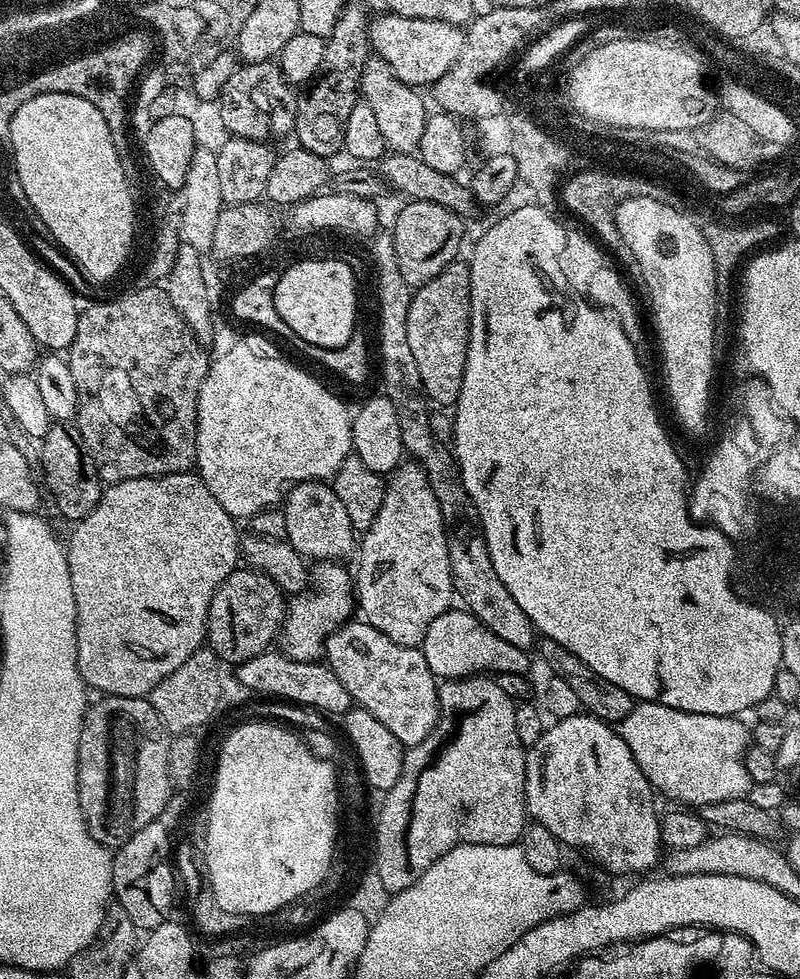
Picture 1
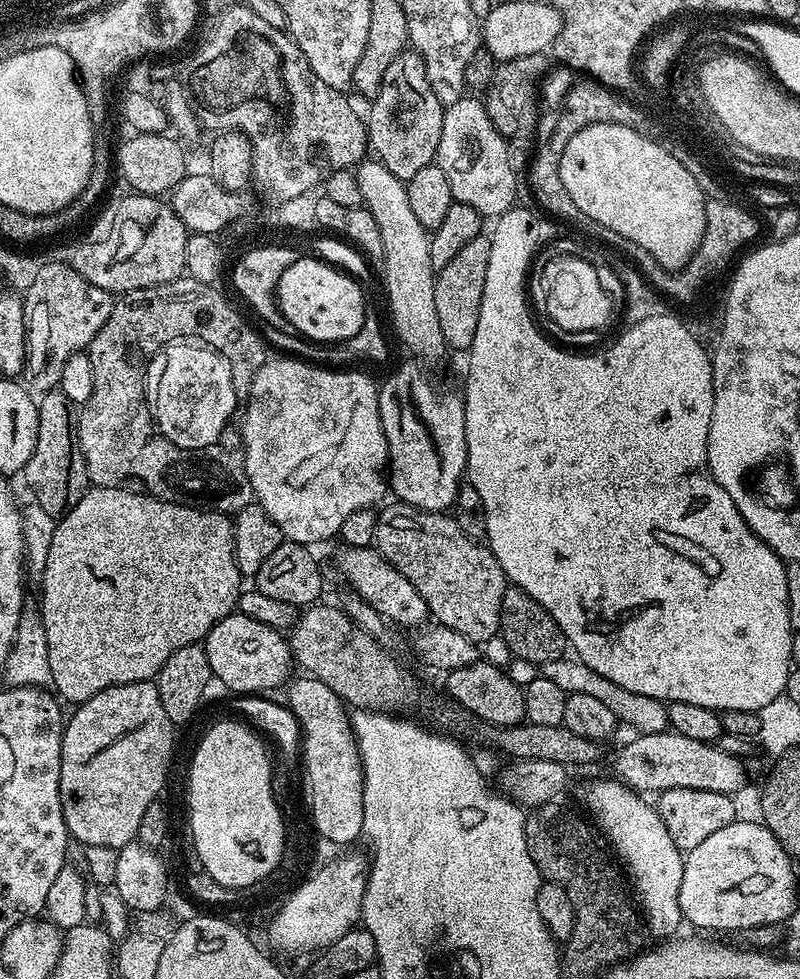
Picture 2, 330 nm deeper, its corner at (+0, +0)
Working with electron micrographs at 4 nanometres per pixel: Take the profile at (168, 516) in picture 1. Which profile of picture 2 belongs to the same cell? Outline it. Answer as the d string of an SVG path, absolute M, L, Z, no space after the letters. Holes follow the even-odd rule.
M95 486L89 487L78 502L78 506L74 506L65 516L55 521L56 529L48 540L48 553L44 556L44 573L40 576L38 611L46 634L46 650L52 675L51 687L61 701L69 700L72 706L79 706L110 686L152 680L159 676L166 658L170 658L174 650L182 650L182 646L201 643L214 625L222 622L222 618L232 615L242 591L242 577L234 554L232 521L231 515L205 510L203 507L176 504L174 501L160 500L157 496L149 496L142 492Z

